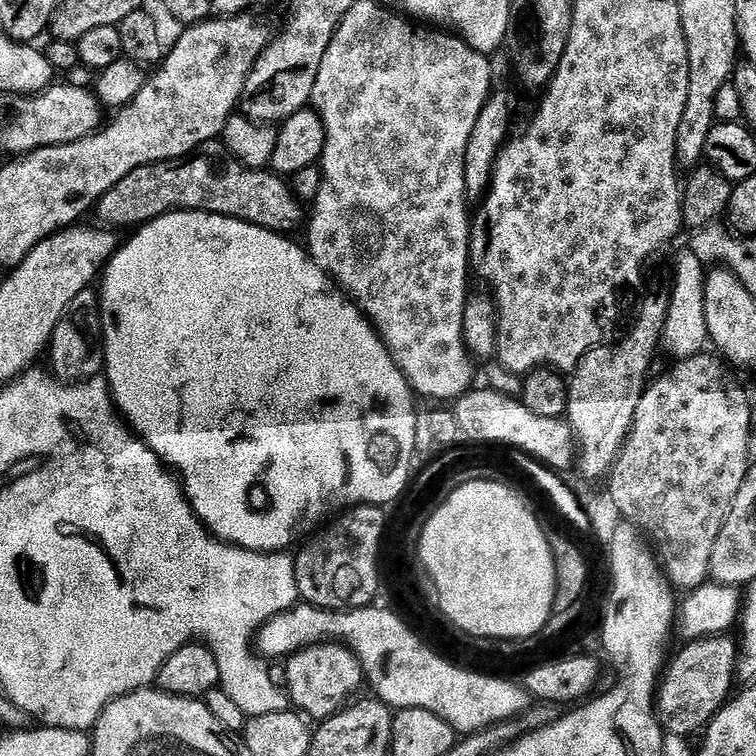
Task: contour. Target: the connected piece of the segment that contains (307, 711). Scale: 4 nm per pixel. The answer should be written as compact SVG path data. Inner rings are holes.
M328 642L303 649L287 657L286 664L288 664L286 695L289 701L305 717L313 716L316 722L323 722L339 713L356 696L354 694L359 690L360 684L362 688L365 683L364 669L351 651L347 647L335 646Z

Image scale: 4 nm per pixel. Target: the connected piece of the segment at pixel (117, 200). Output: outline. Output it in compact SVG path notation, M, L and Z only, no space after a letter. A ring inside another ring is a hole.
M193 154L183 160L163 160L160 164L147 164L122 178L95 205L94 213L104 224L113 224L116 228L143 226L150 220L157 220L159 216L167 216L173 210L182 212L209 212L219 216L232 216L236 220L244 220L247 224L256 224L259 228L266 228L270 232L288 234L288 231L300 220L300 204L292 197L281 177L268 170L241 170L231 168L212 156Z

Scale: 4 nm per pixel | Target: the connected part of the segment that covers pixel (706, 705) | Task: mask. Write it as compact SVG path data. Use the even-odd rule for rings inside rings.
M709 638L707 640L693 640L683 645L684 649L672 660L672 665L665 667L662 679L658 684L658 691L654 696L654 712L658 717L661 729L670 735L680 735L692 738L696 731L707 729L717 712L727 703L730 692L730 662L720 656L722 648L720 640Z

